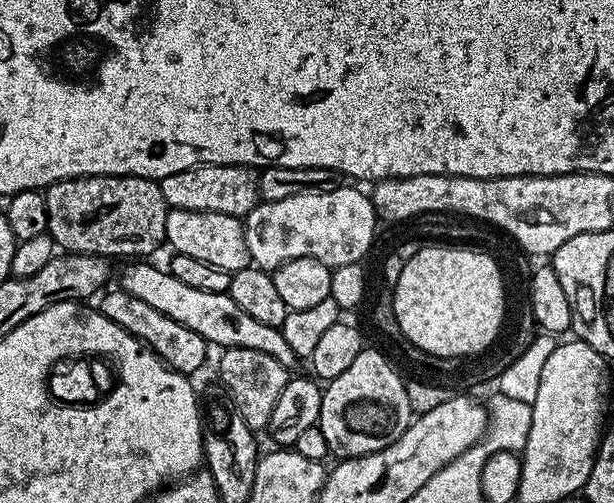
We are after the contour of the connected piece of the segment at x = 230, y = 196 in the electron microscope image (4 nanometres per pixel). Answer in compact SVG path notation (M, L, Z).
M206 164L186 168L186 172L174 172L174 176L159 179L162 200L166 200L169 210L189 210L190 212L222 212L222 216L245 219L255 206L260 205L258 174L250 166L223 166Z

